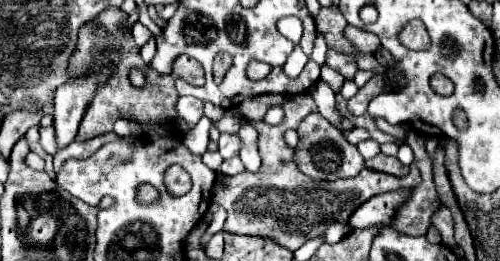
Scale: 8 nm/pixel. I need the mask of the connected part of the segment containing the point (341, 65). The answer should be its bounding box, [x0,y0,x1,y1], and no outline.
[328,51,358,79]

